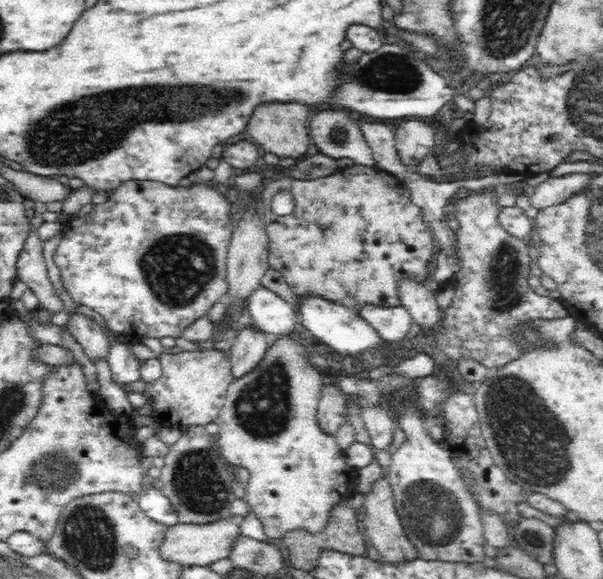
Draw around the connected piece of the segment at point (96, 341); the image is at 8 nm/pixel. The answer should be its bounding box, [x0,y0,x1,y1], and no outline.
[66,310,109,360]

